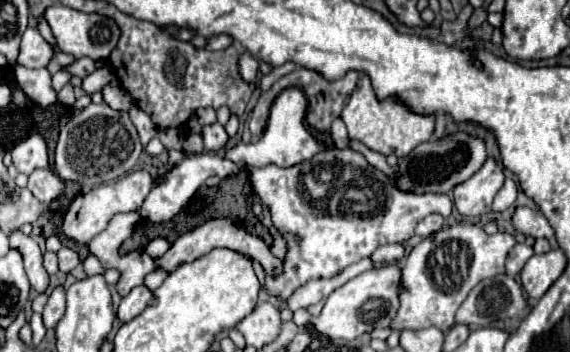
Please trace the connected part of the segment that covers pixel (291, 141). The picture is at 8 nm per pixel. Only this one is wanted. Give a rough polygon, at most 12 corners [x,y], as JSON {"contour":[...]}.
{"contour":[[283,90],[263,136],[235,164],[289,168],[327,148],[305,126],[305,94]]}

